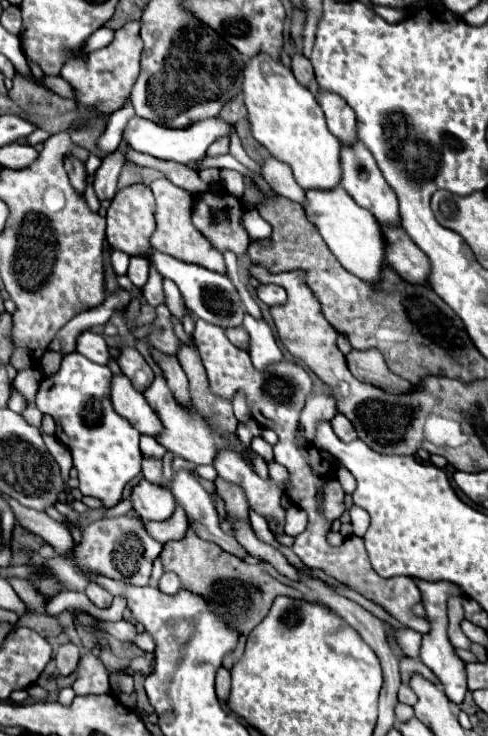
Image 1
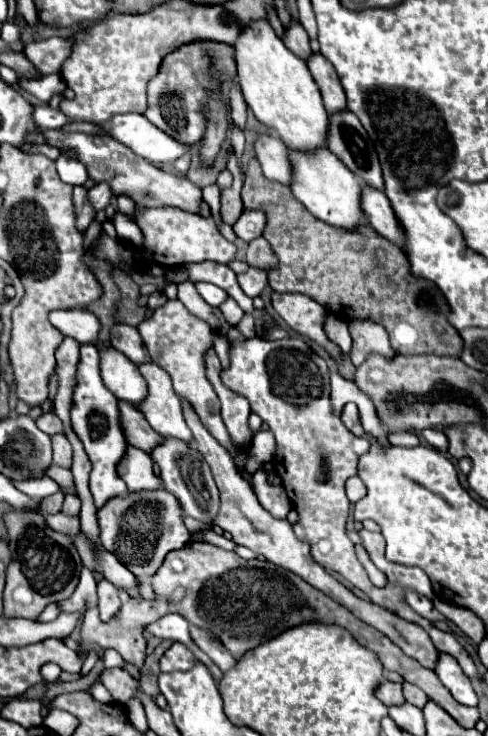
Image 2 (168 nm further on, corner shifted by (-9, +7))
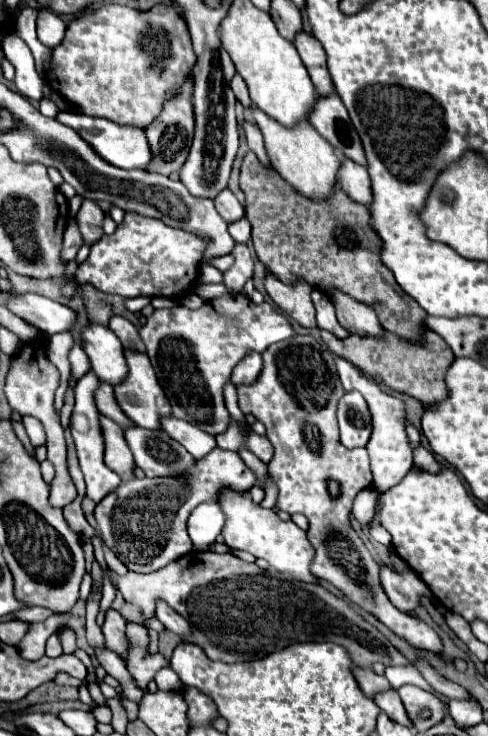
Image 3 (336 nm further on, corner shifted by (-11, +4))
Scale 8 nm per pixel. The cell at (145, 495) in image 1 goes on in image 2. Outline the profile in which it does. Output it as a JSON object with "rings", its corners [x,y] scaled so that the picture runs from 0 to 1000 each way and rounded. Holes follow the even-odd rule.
{"rings":[[[275,607],[262,610],[262,618],[242,632],[242,643],[258,654],[262,664],[275,670],[295,664],[303,667],[336,664],[332,651],[316,643],[316,629],[287,610],[275,610]]]}

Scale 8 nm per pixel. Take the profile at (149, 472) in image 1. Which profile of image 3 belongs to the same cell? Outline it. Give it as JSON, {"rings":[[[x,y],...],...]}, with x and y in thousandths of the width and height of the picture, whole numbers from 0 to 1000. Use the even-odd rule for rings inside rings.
{"rings":[[[205,519],[205,527],[197,530],[197,552],[201,552],[201,557],[205,557],[213,565],[230,568],[230,571],[234,571],[238,576],[246,576],[250,582],[270,579],[270,573],[254,565],[254,560],[246,560],[246,554],[242,554],[242,549],[238,549],[238,541],[234,541],[234,527],[230,527],[225,522]]]}

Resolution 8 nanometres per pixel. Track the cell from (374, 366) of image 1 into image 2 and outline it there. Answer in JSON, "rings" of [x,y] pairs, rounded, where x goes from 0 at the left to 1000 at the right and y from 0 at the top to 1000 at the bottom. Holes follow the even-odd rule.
{"rings":[[[717,436],[717,452],[721,452],[717,488],[730,499],[742,496],[762,480],[775,480],[791,488],[811,482],[799,463],[795,463],[791,447],[783,447],[783,442],[775,442],[775,439]]]}

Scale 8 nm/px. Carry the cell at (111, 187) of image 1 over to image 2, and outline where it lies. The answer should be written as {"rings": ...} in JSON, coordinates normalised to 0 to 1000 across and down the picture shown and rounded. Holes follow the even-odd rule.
{"rings":[[[193,251],[180,260],[180,268],[184,268],[184,276],[193,279],[193,284],[205,287],[205,284],[213,284],[225,276],[225,270],[234,268],[234,262],[225,262],[221,251]]]}

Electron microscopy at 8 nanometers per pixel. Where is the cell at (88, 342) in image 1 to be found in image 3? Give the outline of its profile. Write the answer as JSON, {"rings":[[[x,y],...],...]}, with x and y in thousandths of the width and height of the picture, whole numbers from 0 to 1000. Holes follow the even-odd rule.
{"rings":[[[70,397],[25,399],[20,408],[12,410],[12,418],[49,438],[78,443],[94,454],[119,454],[143,448],[156,432],[156,427],[139,416]]]}

